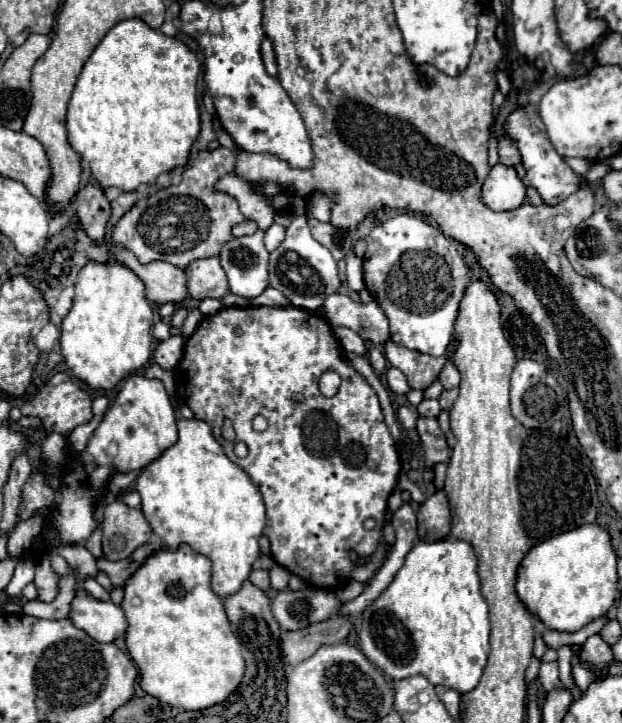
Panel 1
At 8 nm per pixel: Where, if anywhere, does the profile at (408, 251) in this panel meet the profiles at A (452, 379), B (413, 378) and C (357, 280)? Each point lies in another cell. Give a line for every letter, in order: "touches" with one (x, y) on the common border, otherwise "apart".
A: touches (447, 346)
B: touches (415, 350)
C: touches (363, 273)

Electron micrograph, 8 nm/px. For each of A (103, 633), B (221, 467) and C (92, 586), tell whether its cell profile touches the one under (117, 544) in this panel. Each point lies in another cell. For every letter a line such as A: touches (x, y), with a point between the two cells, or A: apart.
A: apart
B: touches (147, 521)
C: apart

